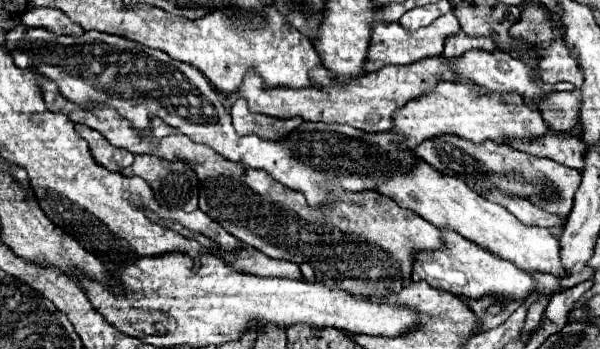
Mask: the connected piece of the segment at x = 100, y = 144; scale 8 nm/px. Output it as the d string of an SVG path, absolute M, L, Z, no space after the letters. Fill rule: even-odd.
M76 125L76 131L82 139L88 141L90 145L90 153L94 157L94 161L102 167L106 167L108 171L122 171L124 167L132 165L134 155L130 151L124 149L116 149L112 147L104 135L100 135L98 131L86 127L86 125Z

